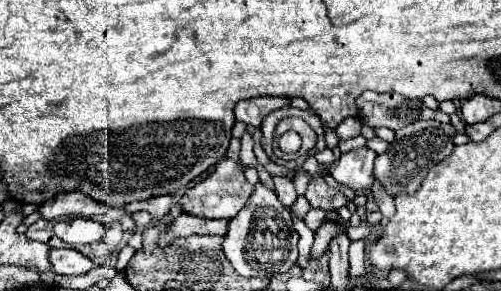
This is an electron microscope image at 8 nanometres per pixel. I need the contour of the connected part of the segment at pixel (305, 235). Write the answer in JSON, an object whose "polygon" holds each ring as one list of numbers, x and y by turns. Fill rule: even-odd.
{"polygon":[[290,208,286,209,290,212,293,221,293,228,299,235,299,256,297,258,297,262,300,264,301,268,306,268,309,264,309,255,314,243,315,233,307,227,303,219,296,217,291,212]]}

